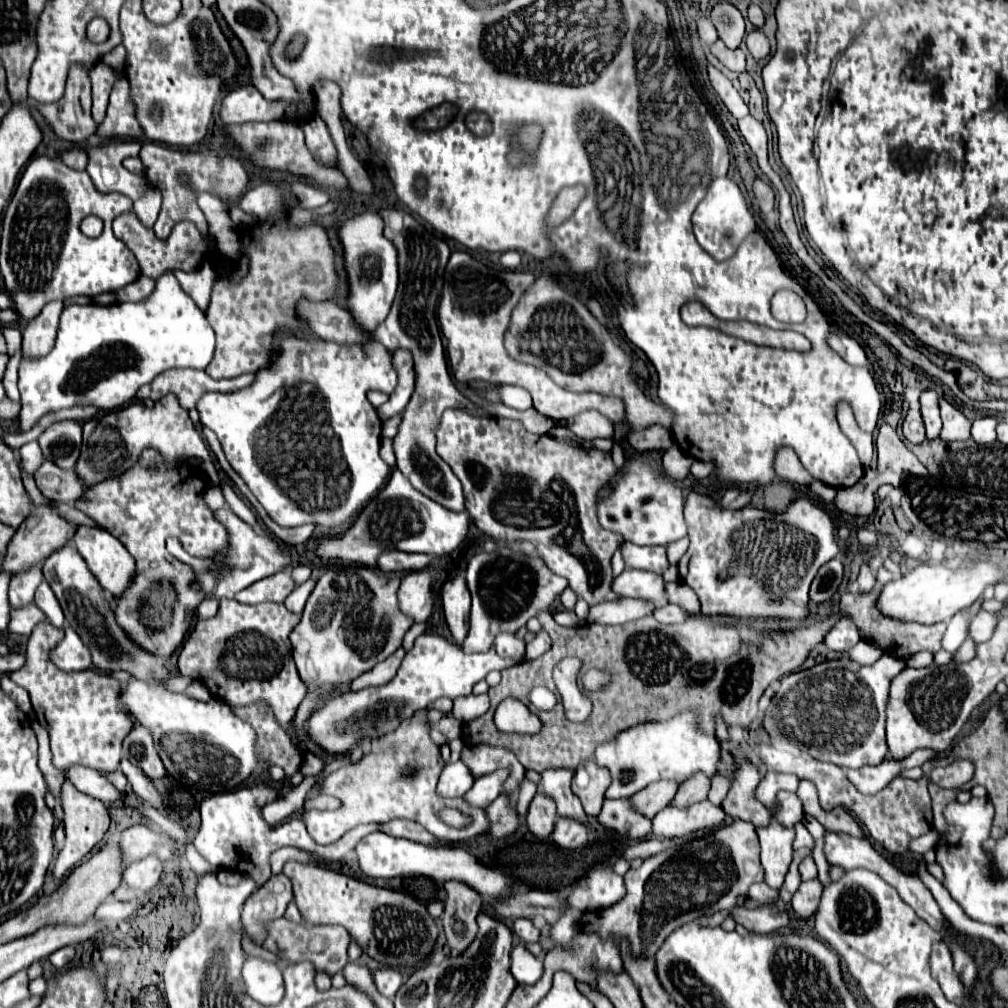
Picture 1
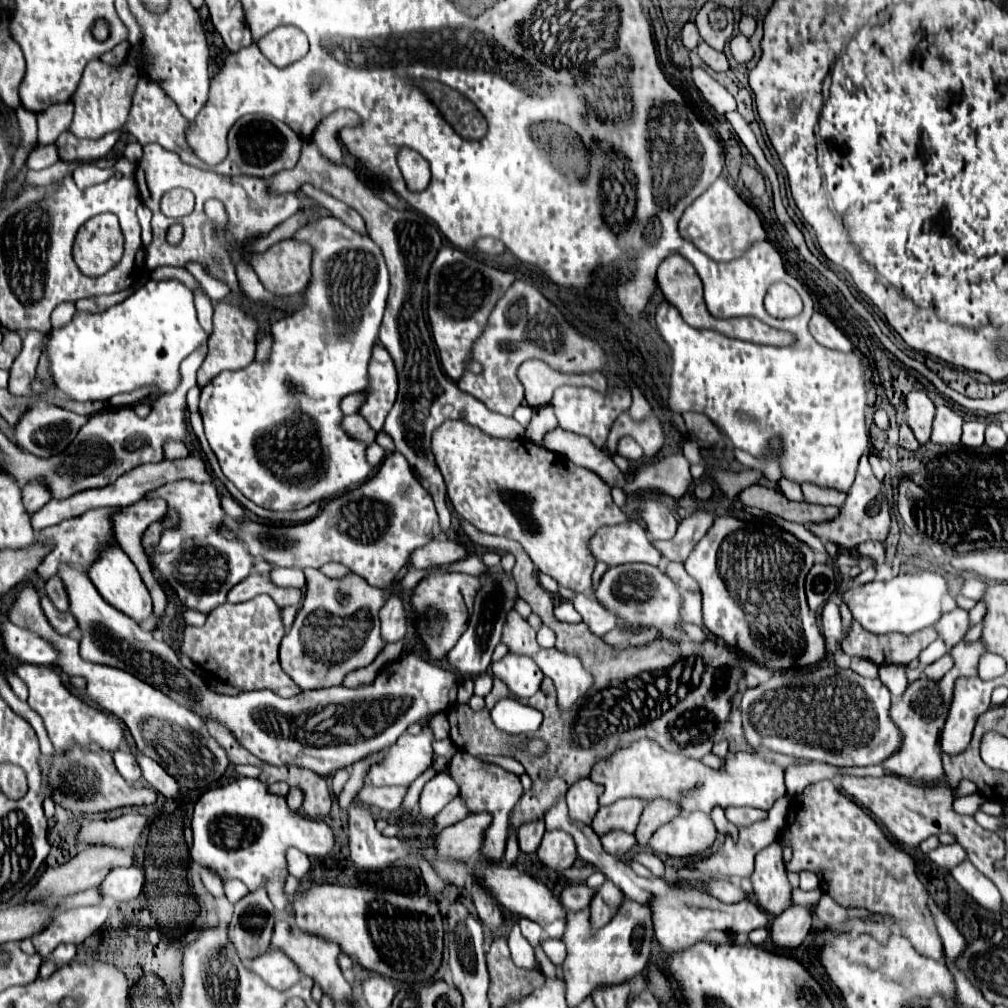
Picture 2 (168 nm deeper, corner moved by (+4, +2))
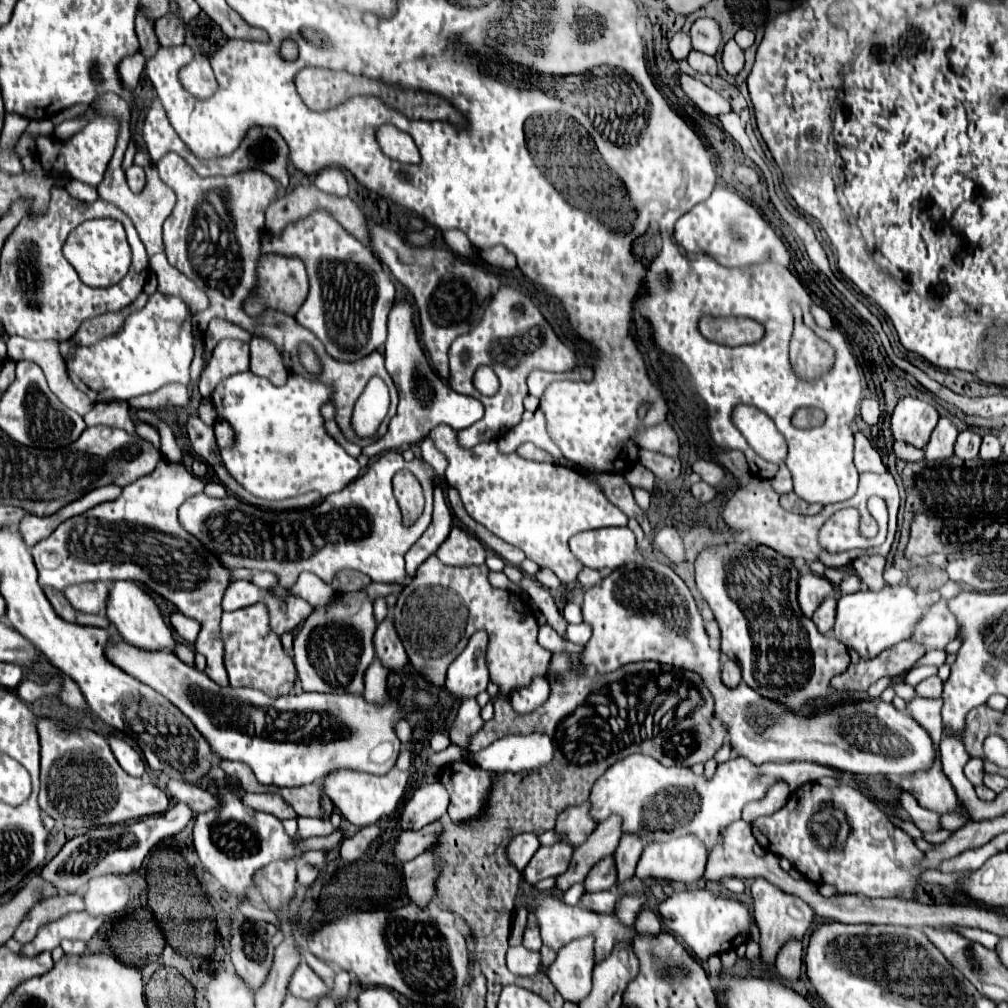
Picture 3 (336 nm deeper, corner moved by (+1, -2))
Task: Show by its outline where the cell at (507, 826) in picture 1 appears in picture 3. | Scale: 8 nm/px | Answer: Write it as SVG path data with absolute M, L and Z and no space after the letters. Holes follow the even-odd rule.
M425 851L419 857L403 863L405 893L419 909L425 909L433 901L435 877L437 877L435 863L437 855L431 851Z

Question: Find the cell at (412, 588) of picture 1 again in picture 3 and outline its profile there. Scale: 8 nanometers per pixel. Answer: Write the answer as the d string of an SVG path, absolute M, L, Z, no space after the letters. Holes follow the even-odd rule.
M385 619L383 623L377 625L375 637L373 637L373 645L375 645L377 659L381 661L381 665L385 669L389 669L389 671L401 671L409 663L407 653L403 649L403 643L397 637L391 619Z

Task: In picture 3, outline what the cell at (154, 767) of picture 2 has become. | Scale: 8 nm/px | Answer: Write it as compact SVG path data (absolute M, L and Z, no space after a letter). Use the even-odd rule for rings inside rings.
M171 779L167 787L169 787L169 791L171 791L173 797L177 797L179 801L189 803L189 807L195 813L207 813L207 811L219 807L219 797L211 795L209 791L193 785L193 783L185 783L185 781Z

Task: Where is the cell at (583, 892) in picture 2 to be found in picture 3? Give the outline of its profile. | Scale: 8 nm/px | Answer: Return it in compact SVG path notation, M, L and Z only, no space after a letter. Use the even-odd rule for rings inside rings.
M599 891L599 893L585 893L579 901L583 907L597 911L597 913L613 913L617 905L617 895L613 891Z

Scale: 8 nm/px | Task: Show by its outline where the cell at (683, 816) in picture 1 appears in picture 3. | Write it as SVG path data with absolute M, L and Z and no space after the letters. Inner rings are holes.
M697 837L671 839L665 845L653 843L645 847L637 863L635 877L639 877L641 881L657 879L693 885L701 879L705 861L707 853Z

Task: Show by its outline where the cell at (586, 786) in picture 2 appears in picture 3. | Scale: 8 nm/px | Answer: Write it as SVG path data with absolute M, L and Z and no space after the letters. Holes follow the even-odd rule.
M587 801L583 805L565 809L557 817L555 831L557 831L557 837L561 837L563 843L569 843L571 847L577 847L593 833L593 829L597 825L595 825L595 821L589 815L589 807L591 807L591 803Z

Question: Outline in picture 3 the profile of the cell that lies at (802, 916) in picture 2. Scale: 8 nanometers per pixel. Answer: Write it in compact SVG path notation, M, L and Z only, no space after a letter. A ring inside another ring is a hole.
M789 941L789 943L781 949L781 953L779 953L779 957L777 957L777 963L775 963L777 973L779 973L783 979L795 983L795 981L799 979L799 973L801 973L801 955L803 955L801 941Z

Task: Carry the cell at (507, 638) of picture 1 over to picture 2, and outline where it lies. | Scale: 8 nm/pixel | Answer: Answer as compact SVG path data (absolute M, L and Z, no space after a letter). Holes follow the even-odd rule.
M506 653L500 661L494 661L490 669L496 677L502 677L502 681L506 681L512 693L524 699L532 697L540 689L540 681L544 677L530 657L516 653Z

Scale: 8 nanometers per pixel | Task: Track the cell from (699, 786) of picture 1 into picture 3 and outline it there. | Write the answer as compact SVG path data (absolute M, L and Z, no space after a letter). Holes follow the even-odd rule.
M623 835L613 859L615 859L615 869L617 869L617 885L621 885L623 881L631 879L635 875L635 865L643 853L645 843L641 841L641 837L633 837L633 835Z

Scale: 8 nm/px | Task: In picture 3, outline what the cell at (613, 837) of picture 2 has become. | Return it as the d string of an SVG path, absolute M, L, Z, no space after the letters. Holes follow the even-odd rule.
M605 857L601 859L591 871L589 875L585 877L583 881L583 887L585 887L585 893L595 893L595 891L603 891L603 889L611 889L615 887L615 879L617 873L613 869L613 857Z

